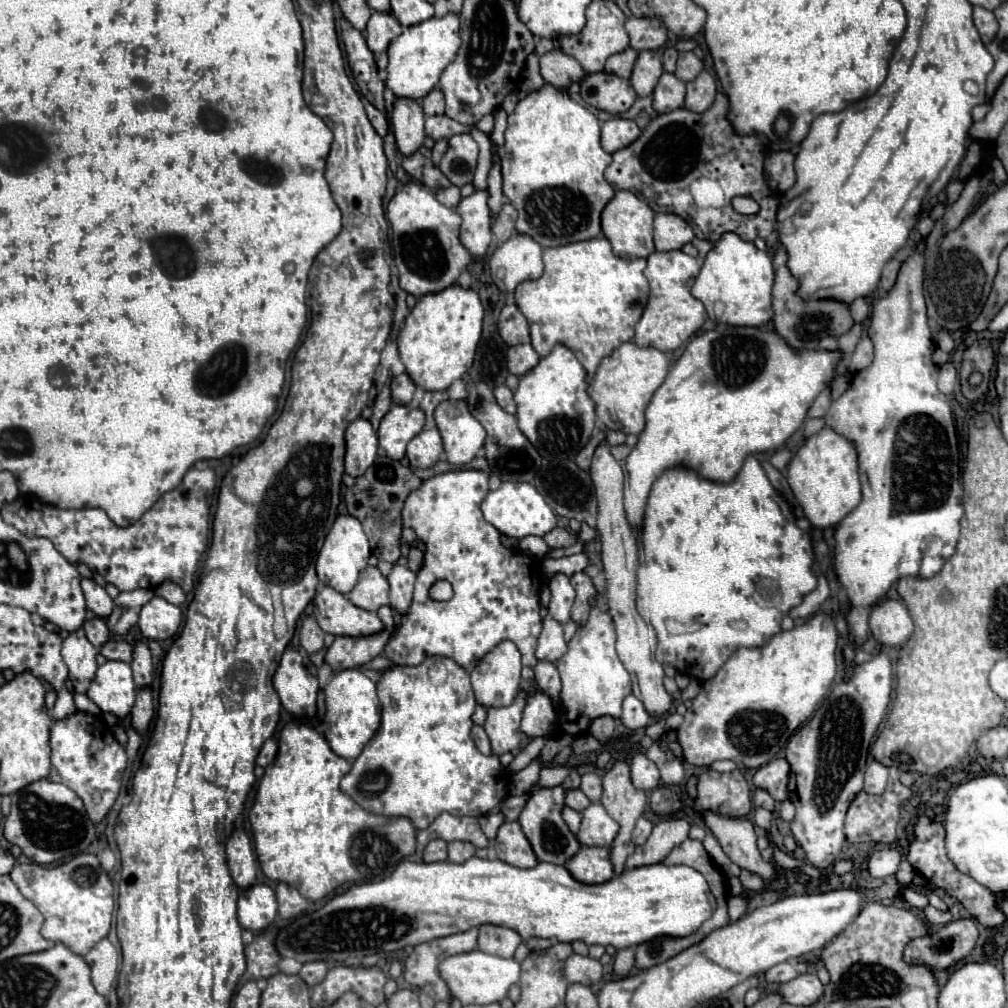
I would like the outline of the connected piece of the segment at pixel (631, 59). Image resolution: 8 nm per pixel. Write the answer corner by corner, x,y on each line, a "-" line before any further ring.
628,47
628,49
624,49
622,53
616,53
616,55
608,57
608,61
606,61
606,69
604,69
604,71
628,79
628,77
632,75
636,57
638,57
638,51
632,49
632,47

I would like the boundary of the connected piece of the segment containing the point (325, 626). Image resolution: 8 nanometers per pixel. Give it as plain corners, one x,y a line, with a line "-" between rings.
324,587
322,591
318,591
312,605
314,617
324,633
358,637
374,635
384,627
376,613
352,605
346,595
338,593
332,587

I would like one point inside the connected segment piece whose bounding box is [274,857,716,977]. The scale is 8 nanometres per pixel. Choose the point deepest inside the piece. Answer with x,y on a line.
425,900

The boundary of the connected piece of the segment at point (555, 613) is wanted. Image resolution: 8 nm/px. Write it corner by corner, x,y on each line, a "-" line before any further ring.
556,573
552,579
550,579
550,593
552,593
552,599
548,603
548,611
550,615
560,621
560,623
566,623
570,619
570,607
574,603
574,587
570,583
570,577
564,575
564,573

